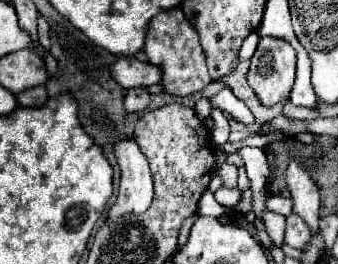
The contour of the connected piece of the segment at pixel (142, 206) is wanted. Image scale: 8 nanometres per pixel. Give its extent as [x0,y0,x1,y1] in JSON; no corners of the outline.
[109,136,153,220]

